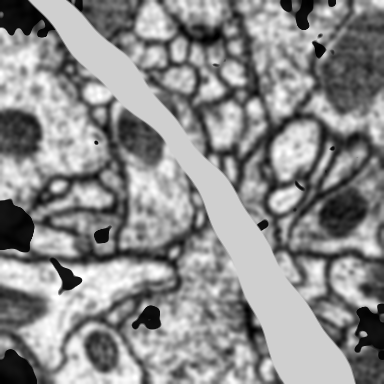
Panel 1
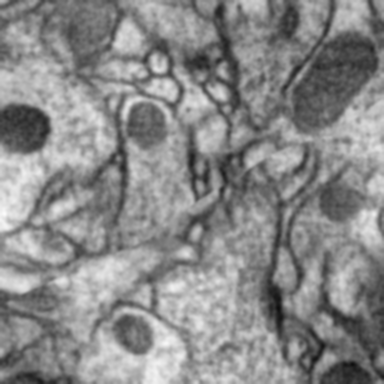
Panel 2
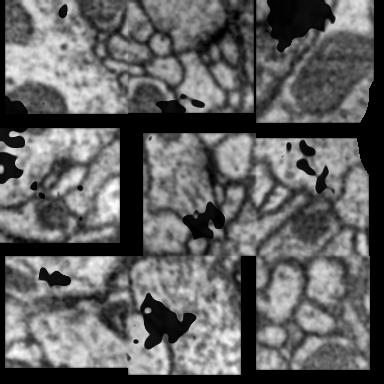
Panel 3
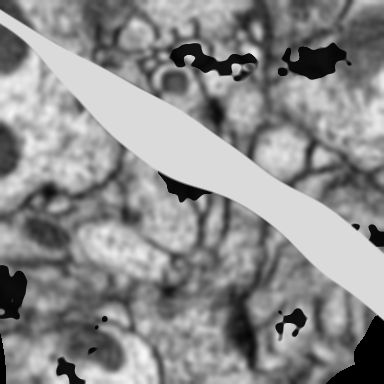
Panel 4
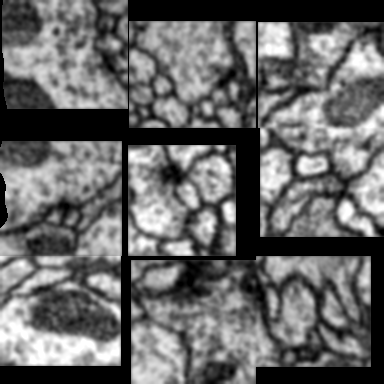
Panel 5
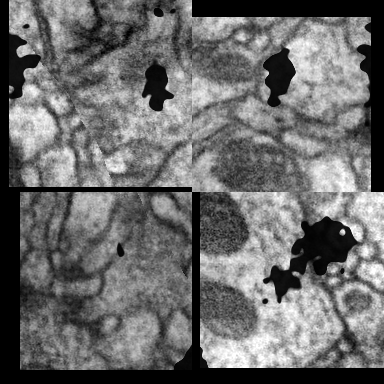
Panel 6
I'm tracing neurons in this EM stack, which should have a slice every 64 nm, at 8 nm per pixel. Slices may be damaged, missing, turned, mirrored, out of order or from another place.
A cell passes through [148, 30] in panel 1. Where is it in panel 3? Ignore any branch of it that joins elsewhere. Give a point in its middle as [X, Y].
[133, 26]

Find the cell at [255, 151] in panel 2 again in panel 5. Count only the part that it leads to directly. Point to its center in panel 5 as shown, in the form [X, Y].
[265, 182]

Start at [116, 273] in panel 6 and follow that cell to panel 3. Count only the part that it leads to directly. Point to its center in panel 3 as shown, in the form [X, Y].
[305, 250]

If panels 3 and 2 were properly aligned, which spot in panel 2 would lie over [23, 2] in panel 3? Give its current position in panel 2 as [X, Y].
[12, 30]

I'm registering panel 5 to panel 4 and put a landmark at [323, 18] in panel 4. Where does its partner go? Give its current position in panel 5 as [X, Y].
[308, 76]

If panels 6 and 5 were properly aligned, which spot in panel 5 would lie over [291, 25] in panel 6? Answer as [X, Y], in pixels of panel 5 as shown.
[98, 204]

